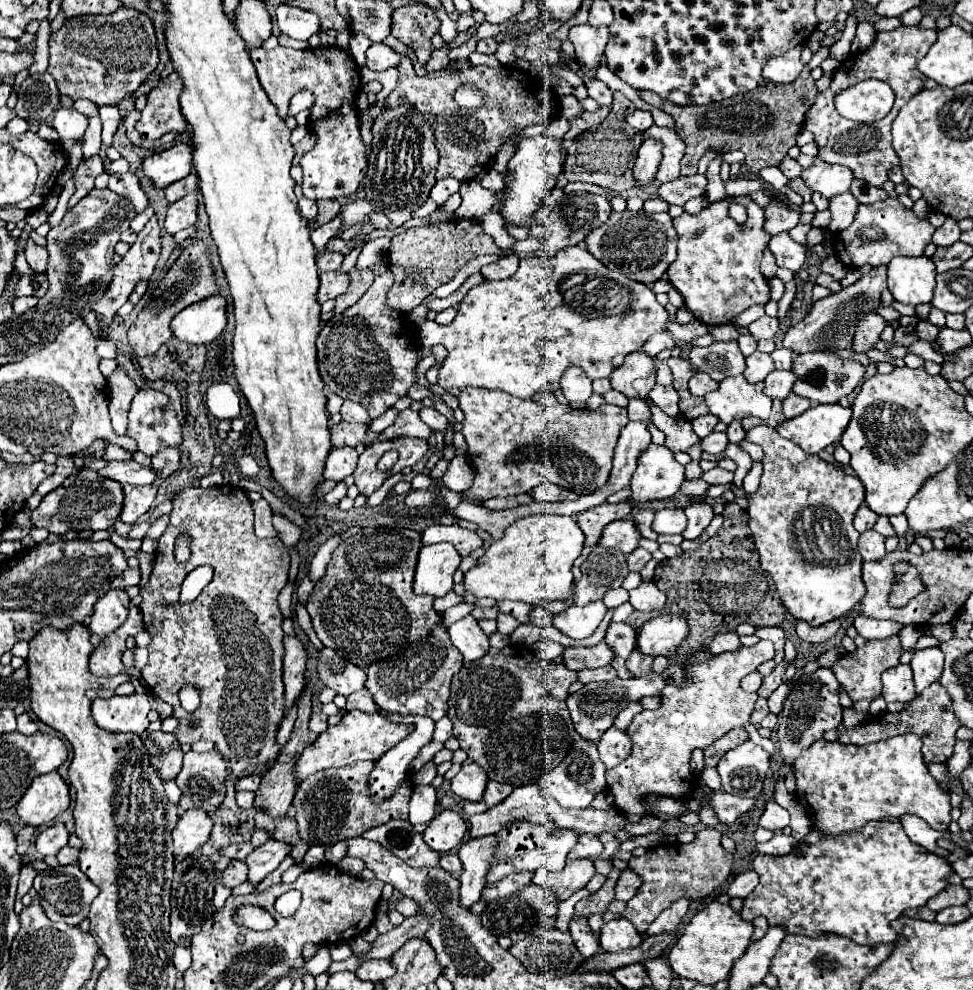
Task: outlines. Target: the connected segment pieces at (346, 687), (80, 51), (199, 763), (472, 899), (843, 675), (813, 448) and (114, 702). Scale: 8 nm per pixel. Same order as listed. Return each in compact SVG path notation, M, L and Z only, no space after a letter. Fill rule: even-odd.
M326 647L318 651L316 673L324 685L332 687L338 695L344 695L344 697L364 689L364 681L366 681L364 669L352 665L350 661L342 659L342 655Z
M120 7L110 15L82 15L70 21L64 21L62 29L50 37L50 65L48 73L56 79L58 91L70 95L72 99L90 99L96 105L118 105L122 99L128 99L156 69L158 51L156 51L156 33L148 15L138 13L136 9Z
M188 751L184 755L184 767L176 777L176 785L182 791L180 809L198 807L214 813L224 799L224 781L226 761L218 751Z
M486 835L478 839L468 839L460 847L458 857L464 865L464 871L460 875L460 903L464 907L470 907L480 899L480 891L486 885L490 861L498 849L498 841L498 835Z
M892 635L890 639L878 639L878 641L866 641L864 647L858 647L852 653L844 653L832 667L838 683L842 685L842 689L850 695L852 701L860 701L860 699L868 699L874 701L880 691L882 691L882 681L880 675L890 669L896 667L900 663L900 655L902 655L902 645L900 645L900 637Z
M816 405L804 411L800 417L786 419L776 431L794 441L810 455L818 455L830 443L838 441L850 421L852 409L842 405Z
M128 695L128 697L112 697L112 699L96 699L92 701L92 717L96 725L108 733L134 733L142 735L148 721L148 695Z

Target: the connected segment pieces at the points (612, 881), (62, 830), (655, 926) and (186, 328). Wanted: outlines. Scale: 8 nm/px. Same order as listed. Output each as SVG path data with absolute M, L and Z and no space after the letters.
M612 869L600 891L596 891L576 903L576 913L584 915L584 917L588 917L592 913L604 913L608 909L608 903L614 899L614 885L616 885L618 877L620 877L620 871Z
M54 823L36 837L36 851L42 855L56 855L68 843L68 829L64 823Z
M678 899L678 901L674 901L666 911L662 911L658 917L656 917L656 921L648 927L648 935L658 935L658 933L662 933L662 931L670 931L670 929L676 929L680 923L682 923L682 919L684 919L684 915L686 915L686 911L688 911L688 905L690 905L690 901L688 899Z
M206 297L174 315L170 329L176 339L186 343L212 343L226 327L226 299Z

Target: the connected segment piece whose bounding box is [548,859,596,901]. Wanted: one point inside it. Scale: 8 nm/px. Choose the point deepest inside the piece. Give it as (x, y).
(576, 874)

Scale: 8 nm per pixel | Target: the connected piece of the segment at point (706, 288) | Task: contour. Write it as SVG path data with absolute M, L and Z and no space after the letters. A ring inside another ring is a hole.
M728 197L718 203L710 203L702 213L688 215L682 213L674 219L678 231L678 257L668 267L670 283L684 297L686 309L706 325L730 323L738 313L752 305L764 305L770 301L768 279L760 271L762 251L768 247L770 235L762 229L764 209L750 197ZM732 203L746 207L748 219L744 225L738 225L728 209ZM702 229L700 235L696 231Z

